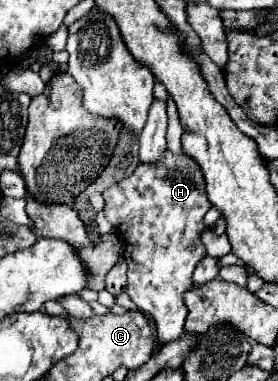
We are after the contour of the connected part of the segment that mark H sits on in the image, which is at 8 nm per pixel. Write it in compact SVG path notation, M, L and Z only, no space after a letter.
M167 154L163 164L157 168L139 164L129 178L107 188L103 196L107 202L105 206L107 220L119 230L119 234L125 238L125 244L127 244L127 258L129 258L127 278L129 280L127 280L125 292L139 306L141 312L153 318L155 336L159 344L177 340L183 334L183 324L187 318L183 292L193 286L191 274L197 262L207 254L199 240L199 232L205 228L203 216L211 208L211 202L207 200L207 194L205 194L205 180L203 180L201 168L197 166L197 162L193 162L193 158L187 158L185 154Z

